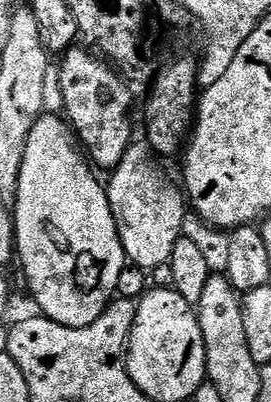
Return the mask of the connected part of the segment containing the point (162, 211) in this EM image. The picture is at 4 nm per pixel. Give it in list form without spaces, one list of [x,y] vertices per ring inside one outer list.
[[[133,142],[128,145],[126,154],[118,166],[111,169],[109,180],[106,180],[106,191],[110,210],[114,214],[116,229],[122,242],[125,261],[141,270],[151,270],[168,263],[174,254],[174,246],[182,239],[183,222],[186,217],[186,200],[181,189],[168,181],[166,173],[160,169],[161,161],[150,151],[147,143]]]

